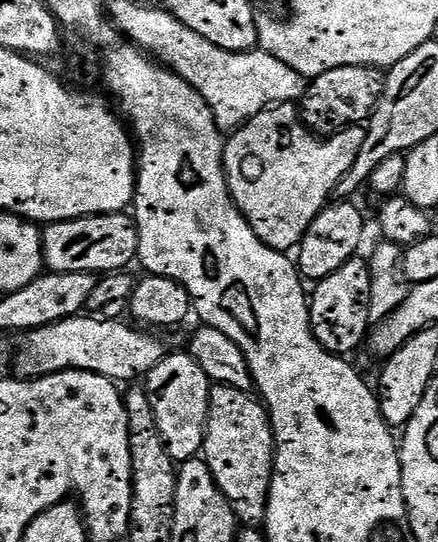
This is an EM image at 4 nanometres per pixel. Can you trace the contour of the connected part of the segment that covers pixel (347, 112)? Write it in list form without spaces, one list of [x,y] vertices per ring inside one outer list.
[[[338,66],[309,83],[302,101],[302,119],[313,133],[331,136],[334,130],[363,125],[371,120],[384,93],[385,73],[370,66]]]

